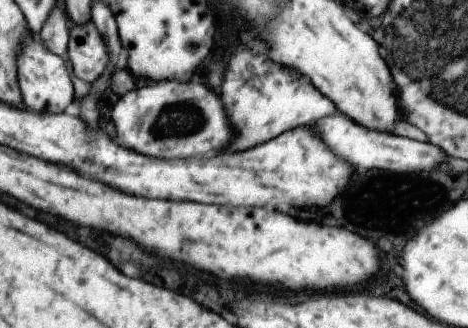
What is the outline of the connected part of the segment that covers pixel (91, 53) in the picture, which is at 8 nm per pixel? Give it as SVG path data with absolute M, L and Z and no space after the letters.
M92 20L84 25L71 25L69 37L66 57L70 61L70 69L80 81L92 84L108 65L106 45Z

